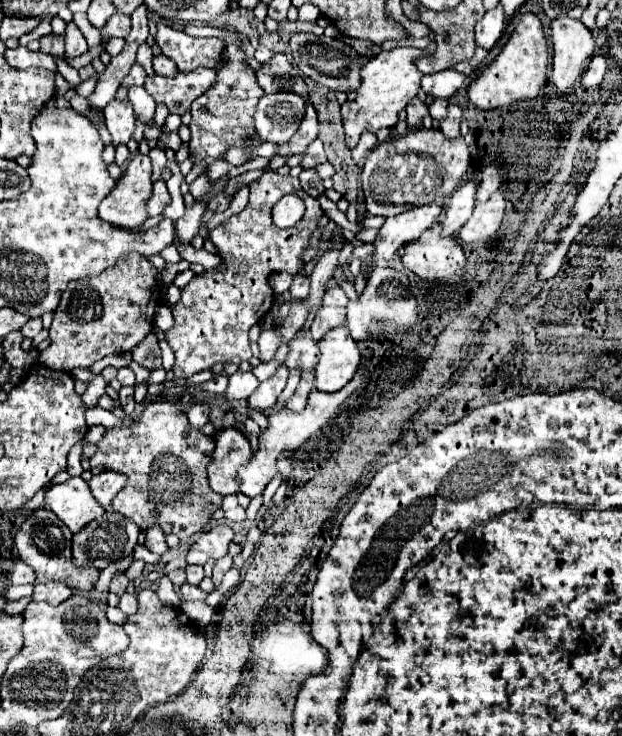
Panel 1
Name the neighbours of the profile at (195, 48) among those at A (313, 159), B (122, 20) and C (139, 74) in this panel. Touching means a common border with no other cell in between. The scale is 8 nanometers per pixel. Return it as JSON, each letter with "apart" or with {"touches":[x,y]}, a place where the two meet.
{"A":"apart","B":"apart","C":"apart"}

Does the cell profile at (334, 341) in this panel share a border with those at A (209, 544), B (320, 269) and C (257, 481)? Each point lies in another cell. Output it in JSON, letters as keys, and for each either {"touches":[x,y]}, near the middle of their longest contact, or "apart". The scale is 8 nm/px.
{"A":"apart","B":"apart","C":{"touches":[342,387]}}

